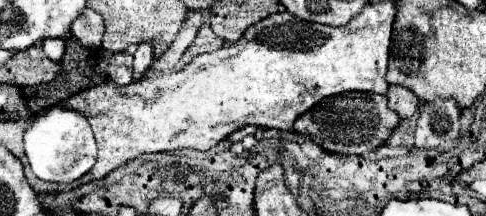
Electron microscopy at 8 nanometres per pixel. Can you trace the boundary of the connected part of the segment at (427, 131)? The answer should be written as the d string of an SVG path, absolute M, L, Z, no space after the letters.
M437 98L433 102L423 102L419 106L419 118L415 126L415 146L417 148L437 148L447 146L459 136L459 114L455 100Z

